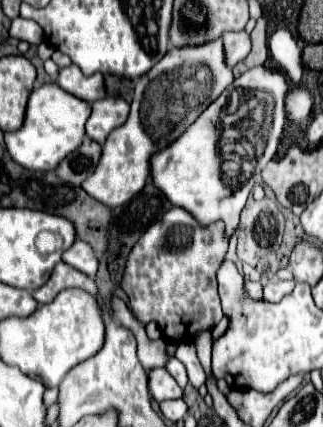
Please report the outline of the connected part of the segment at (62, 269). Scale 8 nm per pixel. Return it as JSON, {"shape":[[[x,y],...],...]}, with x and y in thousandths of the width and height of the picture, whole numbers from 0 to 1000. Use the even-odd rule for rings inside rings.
{"shape":[[[180,614],[167,623],[167,642],[149,651],[149,660],[105,679],[99,693],[118,712],[136,712],[136,707],[155,707],[173,698],[173,689],[198,674],[254,674],[266,679],[272,689],[285,689],[291,698],[303,698],[303,674],[297,674],[297,660],[285,651],[272,651],[266,642],[229,632],[223,623],[198,618],[198,614]]]}

